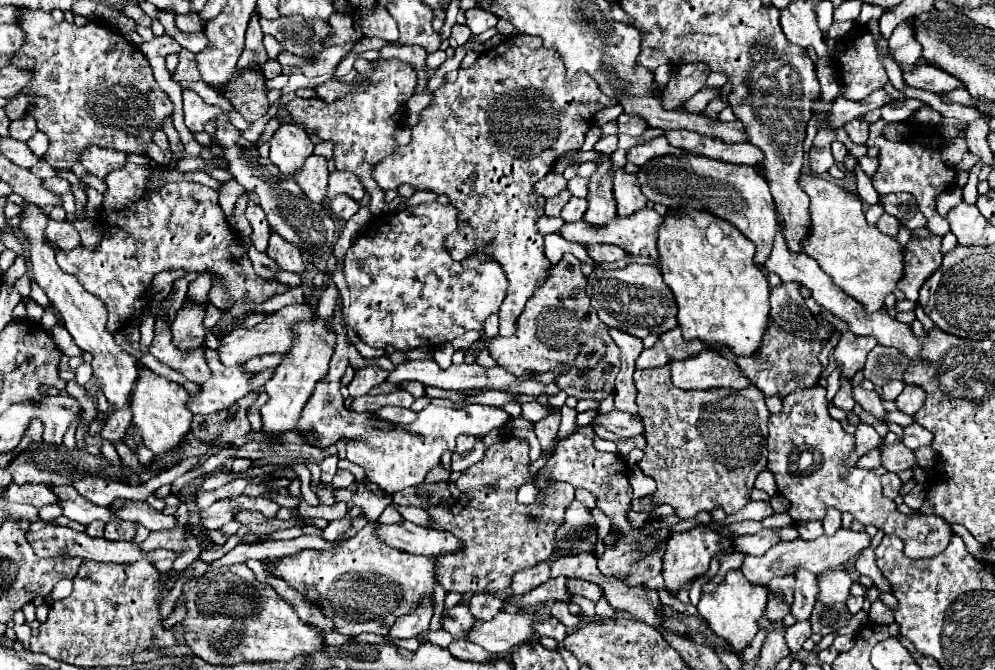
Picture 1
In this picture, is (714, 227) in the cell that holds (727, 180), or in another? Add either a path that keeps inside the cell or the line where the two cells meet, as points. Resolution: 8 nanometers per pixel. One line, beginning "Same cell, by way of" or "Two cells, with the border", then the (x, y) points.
Two cells, with the border (671, 209), (707, 210), (717, 217), (730, 222), (740, 232), (743, 232), (750, 239), (750, 242), (754, 243), (756, 247), (755, 264)

